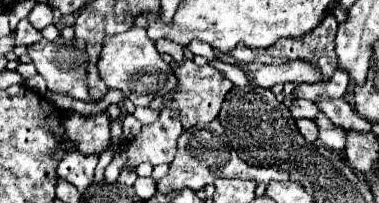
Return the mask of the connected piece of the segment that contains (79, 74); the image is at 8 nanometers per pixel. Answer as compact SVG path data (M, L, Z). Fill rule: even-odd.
M81 39L63 41L59 47L57 41L41 41L27 47L27 55L31 57L39 75L45 77L47 89L71 95L73 99L91 101L85 87L85 43Z

